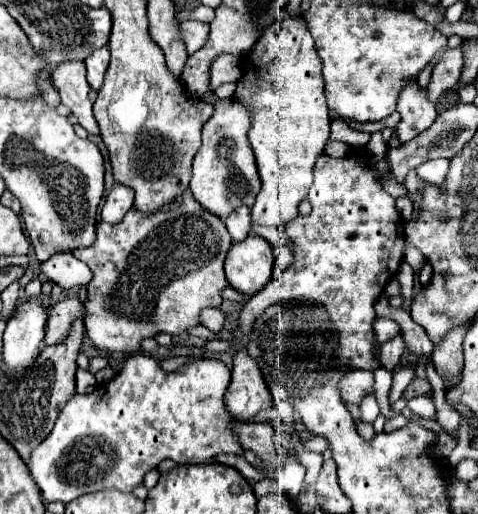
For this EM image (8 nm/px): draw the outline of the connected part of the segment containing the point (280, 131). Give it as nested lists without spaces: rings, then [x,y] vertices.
[[[284,17],[264,31],[250,59],[272,59],[264,67],[250,69],[238,79],[236,101],[250,111],[248,141],[252,145],[262,191],[252,207],[252,223],[262,227],[284,227],[298,215],[298,205],[308,197],[312,169],[324,153],[330,135],[328,105],[324,101],[322,63],[312,45],[312,35],[300,17]]]

